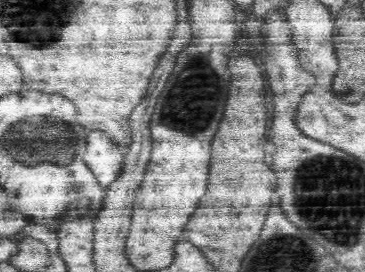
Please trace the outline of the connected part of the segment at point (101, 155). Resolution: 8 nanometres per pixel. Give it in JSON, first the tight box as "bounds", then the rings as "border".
{"bounds":[84,130,125,188],"border":[[[102,130],[88,132],[88,148],[84,152],[84,162],[98,175],[98,180],[106,188],[116,180],[123,167],[125,144],[115,143]]]}

